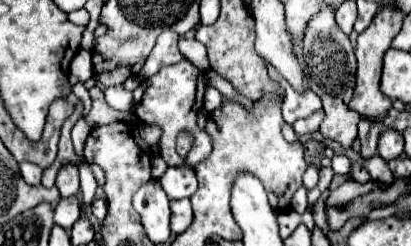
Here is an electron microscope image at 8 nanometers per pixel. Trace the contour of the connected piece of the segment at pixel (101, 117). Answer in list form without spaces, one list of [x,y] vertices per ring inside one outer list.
[[[96,84],[94,88],[90,88],[90,98],[92,98],[92,110],[86,116],[86,122],[90,126],[102,126],[102,124],[110,124],[110,122],[118,122],[118,120],[126,120],[126,122],[136,122],[134,116],[112,110],[106,102],[104,102],[104,94],[102,88]]]

